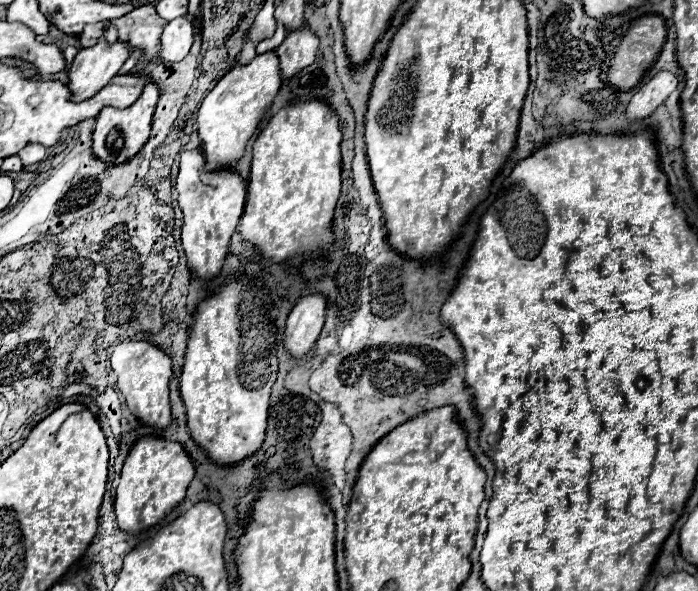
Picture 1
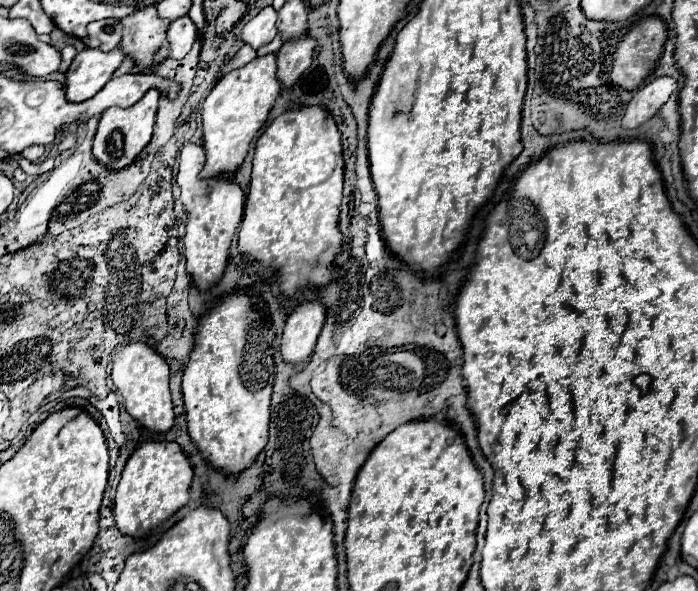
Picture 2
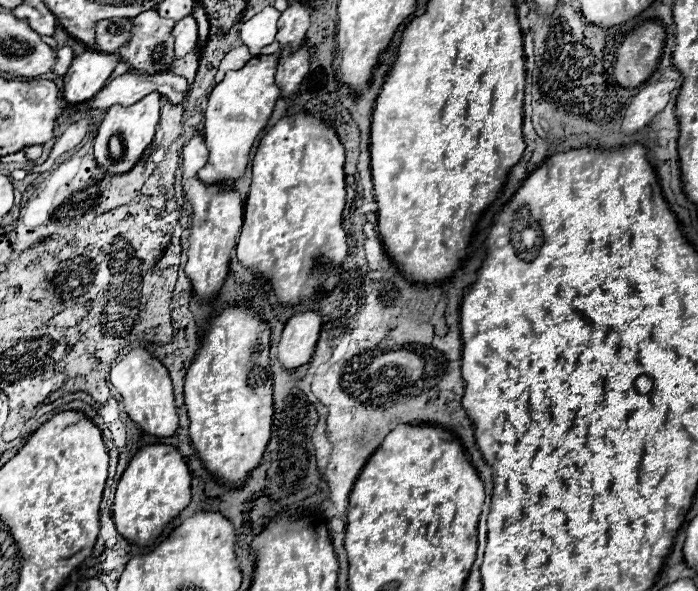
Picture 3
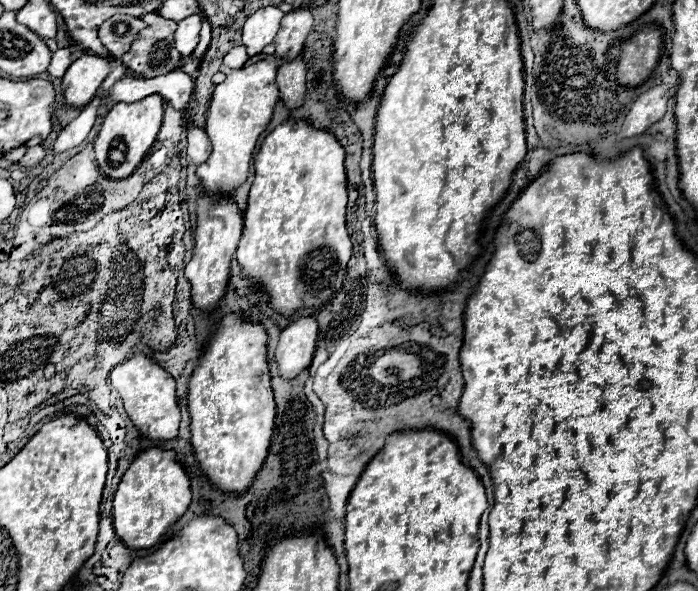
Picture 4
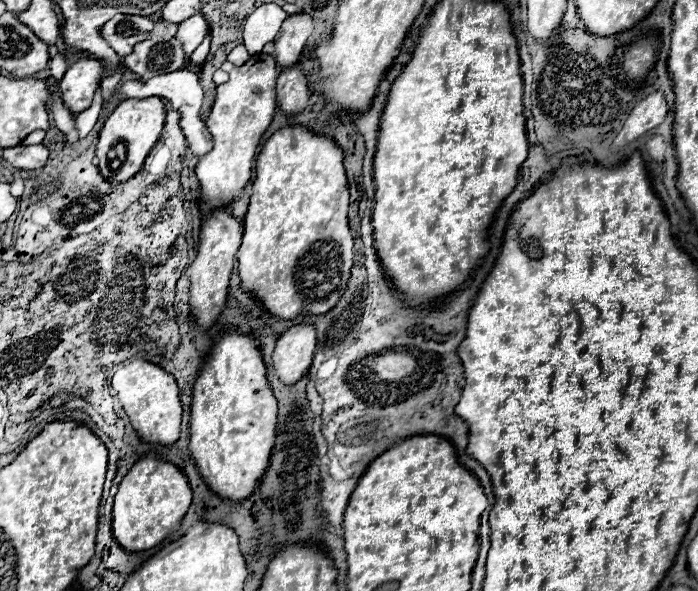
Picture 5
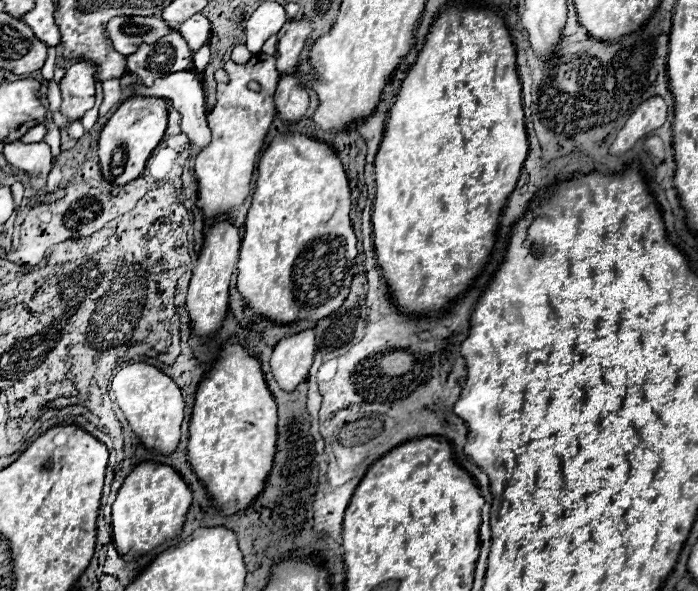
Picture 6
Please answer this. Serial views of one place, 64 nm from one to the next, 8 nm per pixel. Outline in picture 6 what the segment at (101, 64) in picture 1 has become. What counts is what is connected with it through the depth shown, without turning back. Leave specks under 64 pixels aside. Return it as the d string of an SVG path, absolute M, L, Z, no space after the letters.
M78 62L66 70L66 76L60 80L60 88L62 88L60 112L68 116L68 120L80 120L82 114L94 106L94 84L96 84L96 64Z

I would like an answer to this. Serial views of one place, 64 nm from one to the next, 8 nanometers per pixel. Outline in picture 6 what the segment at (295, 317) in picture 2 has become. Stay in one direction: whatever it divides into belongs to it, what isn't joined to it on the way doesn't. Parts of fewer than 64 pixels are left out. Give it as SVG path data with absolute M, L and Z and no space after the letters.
M302 330L294 336L286 336L274 346L270 368L282 390L292 392L300 382L308 378L314 352L316 352L314 330Z

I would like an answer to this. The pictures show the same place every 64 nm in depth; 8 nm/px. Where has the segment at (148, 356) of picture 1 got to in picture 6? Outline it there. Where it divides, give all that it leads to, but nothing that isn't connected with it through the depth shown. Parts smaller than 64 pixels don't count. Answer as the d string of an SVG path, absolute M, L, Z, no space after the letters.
M136 362L118 368L112 378L112 390L116 392L116 402L124 416L128 418L134 434L142 438L148 450L158 454L170 454L180 442L180 424L184 418L184 400L176 382L160 372L156 366Z

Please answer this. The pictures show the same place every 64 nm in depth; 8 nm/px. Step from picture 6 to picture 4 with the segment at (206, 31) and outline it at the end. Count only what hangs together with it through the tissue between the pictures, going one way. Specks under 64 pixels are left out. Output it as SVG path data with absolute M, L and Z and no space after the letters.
M192 14L192 16L184 18L182 22L178 22L174 40L176 40L176 48L182 56L190 56L194 52L198 40L200 40L200 26L202 26L200 14Z

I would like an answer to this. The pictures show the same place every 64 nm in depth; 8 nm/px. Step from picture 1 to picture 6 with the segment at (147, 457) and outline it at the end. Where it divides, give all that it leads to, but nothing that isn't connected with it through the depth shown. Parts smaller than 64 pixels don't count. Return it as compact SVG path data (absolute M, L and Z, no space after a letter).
M142 462L124 480L112 504L112 540L120 554L144 554L176 538L190 508L192 492L182 476L166 464Z

